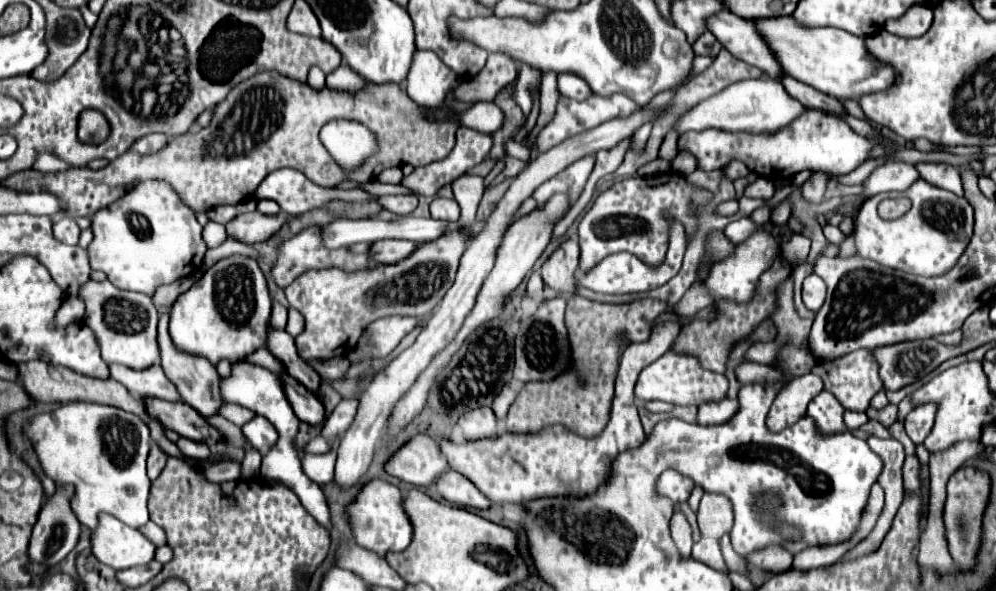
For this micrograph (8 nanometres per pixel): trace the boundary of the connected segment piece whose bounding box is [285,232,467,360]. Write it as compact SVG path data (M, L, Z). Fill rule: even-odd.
M447 232L435 242L421 244L413 256L391 266L379 264L365 272L341 272L337 268L303 272L285 288L289 306L305 316L305 330L295 338L299 356L303 360L329 360L337 348L345 346L343 354L351 352L373 320L385 316L427 316L451 288L465 246L463 232Z

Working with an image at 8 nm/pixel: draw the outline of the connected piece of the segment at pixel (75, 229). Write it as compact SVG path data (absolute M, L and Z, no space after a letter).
M63 216L53 224L53 234L63 244L77 244L79 232L81 232L81 228L77 226L75 218L71 218L71 216Z

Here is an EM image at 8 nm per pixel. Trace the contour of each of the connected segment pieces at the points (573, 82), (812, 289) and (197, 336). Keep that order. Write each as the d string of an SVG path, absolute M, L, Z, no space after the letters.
M559 74L557 82L559 82L559 90L567 98L573 98L573 100L581 102L581 100L587 100L593 94L589 84L585 80L581 80L579 76L575 76L575 74Z
M809 274L803 282L803 304L809 310L819 312L821 304L825 302L825 294L827 294L825 282L817 274Z
M229 256L211 266L193 288L175 300L171 308L169 334L181 352L205 356L213 366L221 360L233 364L265 346L269 318L271 296L257 260L249 256Z

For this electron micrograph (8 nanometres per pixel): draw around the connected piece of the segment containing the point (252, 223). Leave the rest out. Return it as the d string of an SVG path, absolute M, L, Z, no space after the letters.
M251 212L251 214L239 214L237 218L233 218L231 222L225 224L227 228L227 236L235 238L243 244L255 244L255 242L263 242L267 238L271 238L271 234L275 234L283 222L291 220L293 216L281 212L277 216L263 216L259 212Z

